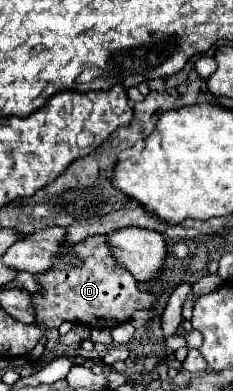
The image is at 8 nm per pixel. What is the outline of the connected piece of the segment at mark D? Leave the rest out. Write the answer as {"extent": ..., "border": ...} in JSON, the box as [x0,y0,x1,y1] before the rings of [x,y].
{"extent":[30,235,156,329],"border":[[[94,235],[72,245],[70,255],[82,259],[82,265],[68,263],[60,255],[48,271],[34,275],[40,285],[40,293],[30,293],[36,325],[56,329],[64,321],[70,321],[90,329],[112,329],[120,323],[128,323],[136,309],[150,309],[154,305],[156,297],[152,293],[138,291],[136,279],[110,257],[110,246],[105,236]]]}

